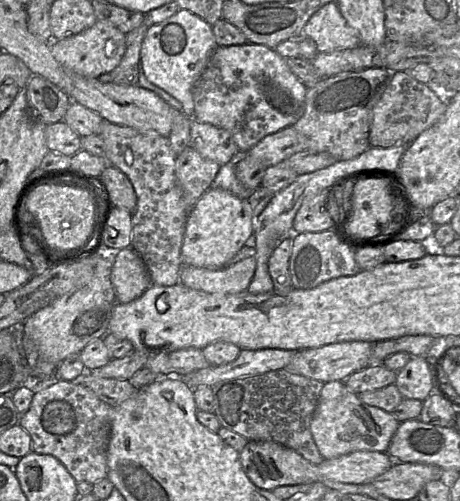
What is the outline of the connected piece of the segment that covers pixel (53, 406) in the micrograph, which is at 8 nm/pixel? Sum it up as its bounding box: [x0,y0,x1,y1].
[18,380,113,484]

